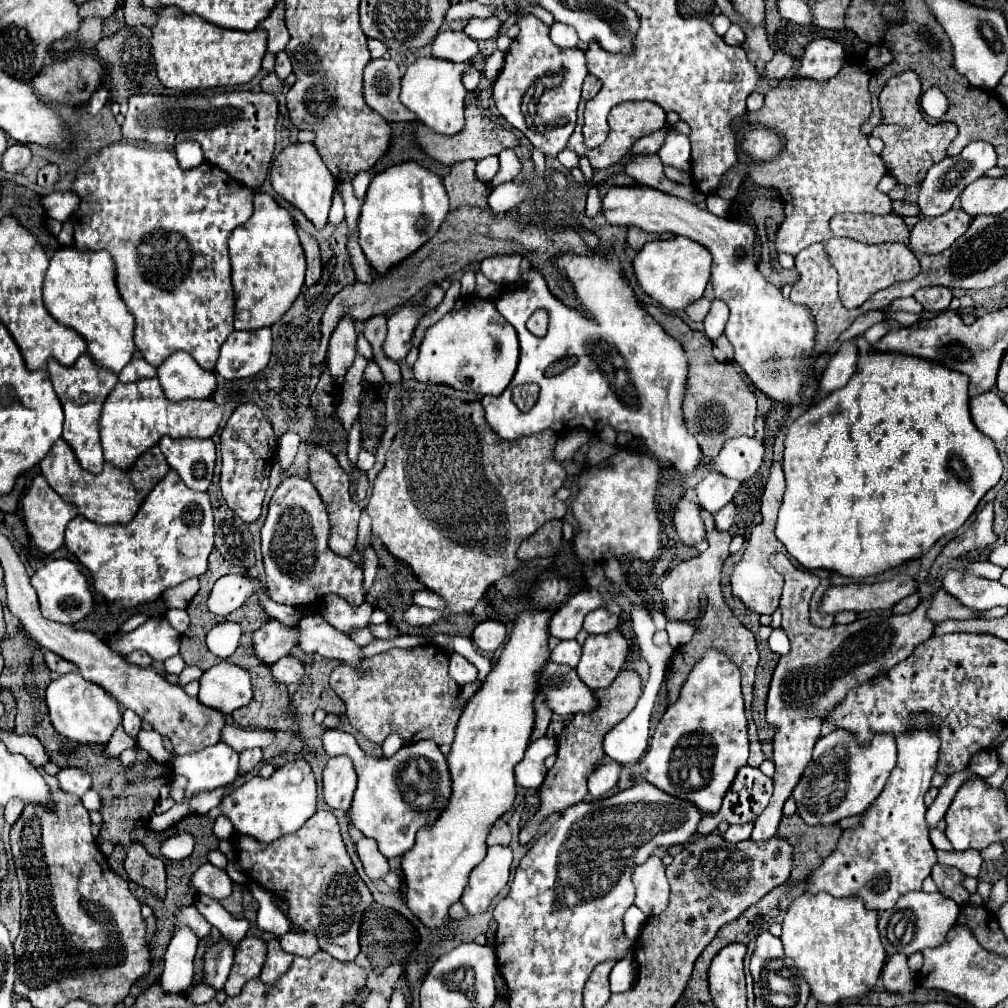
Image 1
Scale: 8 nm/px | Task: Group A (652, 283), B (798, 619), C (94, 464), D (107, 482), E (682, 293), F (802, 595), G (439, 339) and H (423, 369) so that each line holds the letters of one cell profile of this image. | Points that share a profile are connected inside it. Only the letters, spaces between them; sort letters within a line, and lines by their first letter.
A E
B F
C
D
G H

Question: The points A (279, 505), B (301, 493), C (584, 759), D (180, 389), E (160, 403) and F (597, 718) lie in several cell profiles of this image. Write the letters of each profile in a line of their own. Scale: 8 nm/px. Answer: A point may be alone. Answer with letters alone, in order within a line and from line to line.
A B
C F
D
E

